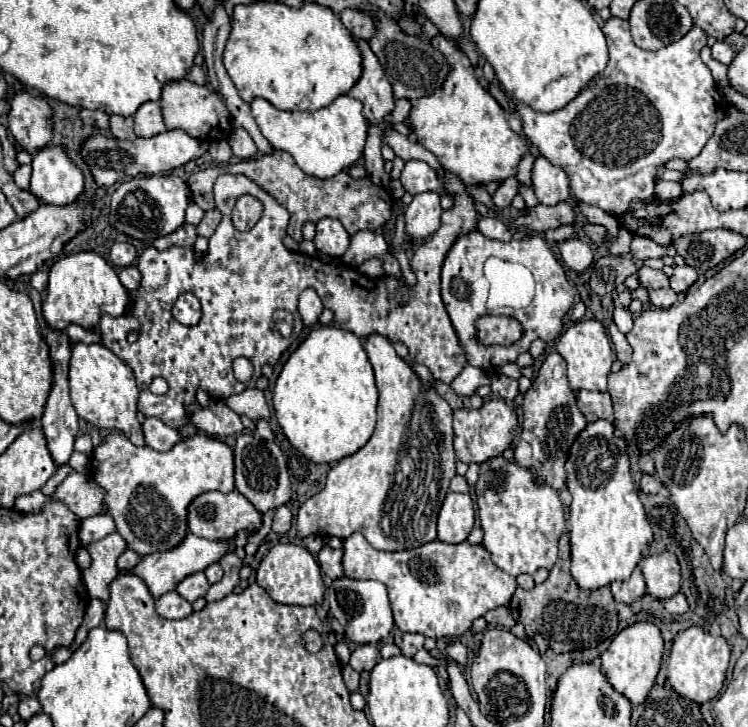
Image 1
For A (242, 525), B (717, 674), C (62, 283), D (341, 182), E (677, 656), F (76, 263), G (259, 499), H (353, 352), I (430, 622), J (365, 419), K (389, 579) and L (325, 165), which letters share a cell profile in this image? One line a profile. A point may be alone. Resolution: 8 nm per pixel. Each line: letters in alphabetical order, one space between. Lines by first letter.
A
B E
C F
D
G
H J
I K
L

